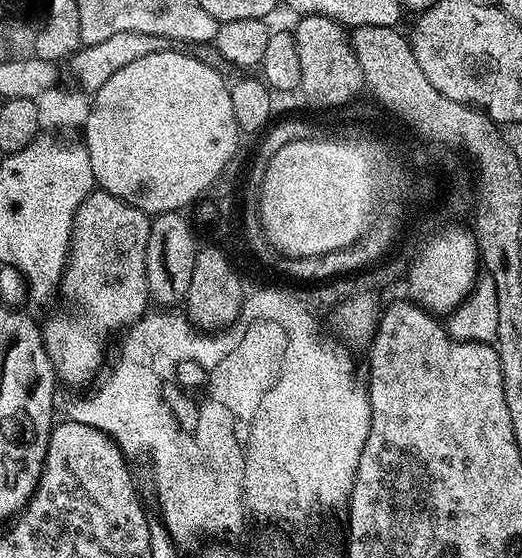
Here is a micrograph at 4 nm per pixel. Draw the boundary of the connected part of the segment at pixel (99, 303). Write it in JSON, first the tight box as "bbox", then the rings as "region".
{"bbox":[42,190,151,388],"region":[[[93,190],[82,202],[82,206],[78,206],[72,223],[72,241],[68,247],[68,263],[64,266],[62,281],[62,296],[64,292],[65,298],[72,300],[72,305],[65,312],[54,313],[42,324],[44,345],[56,367],[56,375],[63,383],[65,380],[76,388],[83,384],[91,385],[105,367],[104,347],[108,344],[108,336],[115,337],[123,333],[145,315],[149,307],[147,304],[150,304],[146,282],[146,242],[150,238],[151,225],[149,213],[138,210],[122,202],[122,198],[114,198],[114,194],[103,190]]]}

